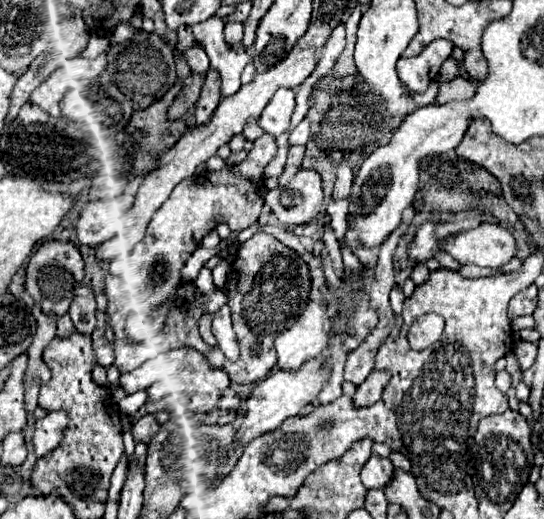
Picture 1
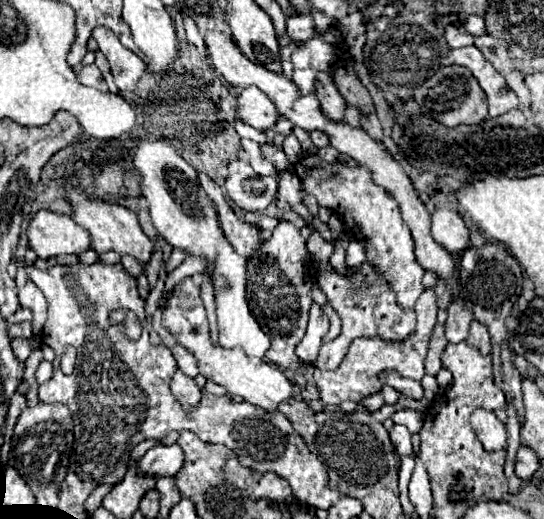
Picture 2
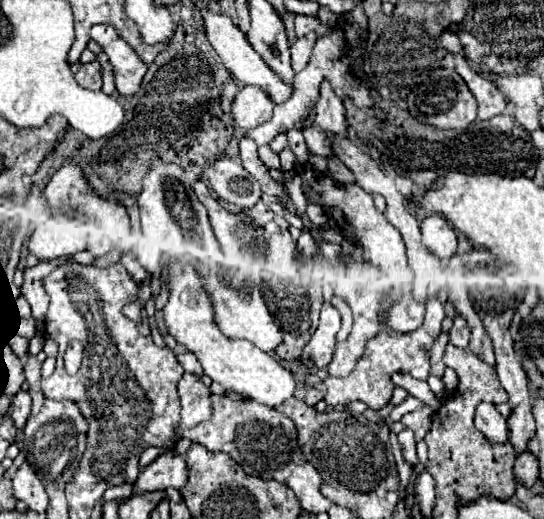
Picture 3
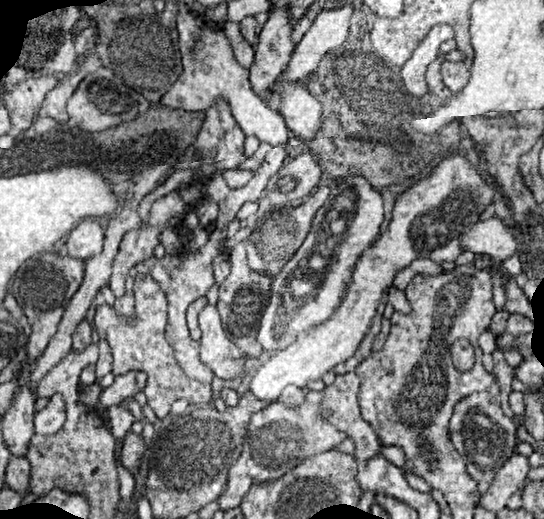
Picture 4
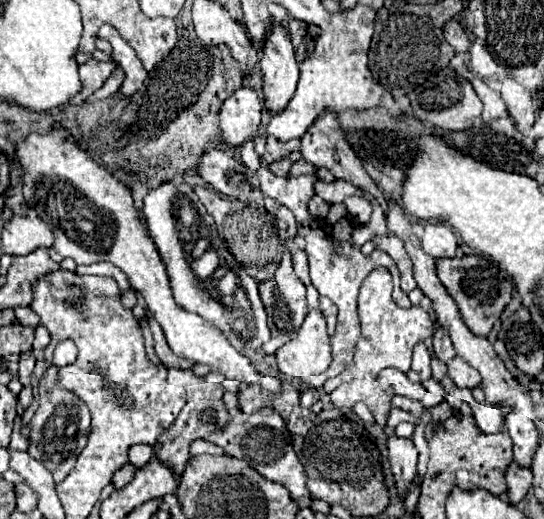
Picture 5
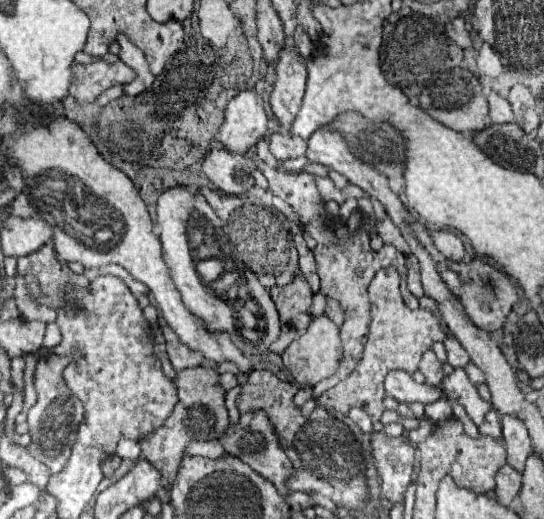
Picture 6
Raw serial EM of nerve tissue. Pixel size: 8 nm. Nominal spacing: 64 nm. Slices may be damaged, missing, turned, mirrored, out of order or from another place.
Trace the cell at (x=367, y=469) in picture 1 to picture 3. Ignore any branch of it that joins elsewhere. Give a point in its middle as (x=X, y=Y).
(x=170, y=471)

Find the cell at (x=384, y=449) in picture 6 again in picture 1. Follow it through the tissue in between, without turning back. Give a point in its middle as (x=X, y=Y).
(x=142, y=429)

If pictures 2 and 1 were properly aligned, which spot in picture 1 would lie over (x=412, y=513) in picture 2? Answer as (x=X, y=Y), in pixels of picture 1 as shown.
(x=132, y=508)

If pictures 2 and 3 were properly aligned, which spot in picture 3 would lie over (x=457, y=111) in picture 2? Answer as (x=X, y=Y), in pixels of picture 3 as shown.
(x=445, y=115)

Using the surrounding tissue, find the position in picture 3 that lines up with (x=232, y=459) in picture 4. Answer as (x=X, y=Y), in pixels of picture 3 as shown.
(x=307, y=460)

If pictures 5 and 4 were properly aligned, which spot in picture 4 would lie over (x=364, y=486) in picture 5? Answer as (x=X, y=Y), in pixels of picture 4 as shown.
(x=175, y=485)

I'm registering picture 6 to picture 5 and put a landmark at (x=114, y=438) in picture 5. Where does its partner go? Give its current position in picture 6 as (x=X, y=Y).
(x=106, y=437)

